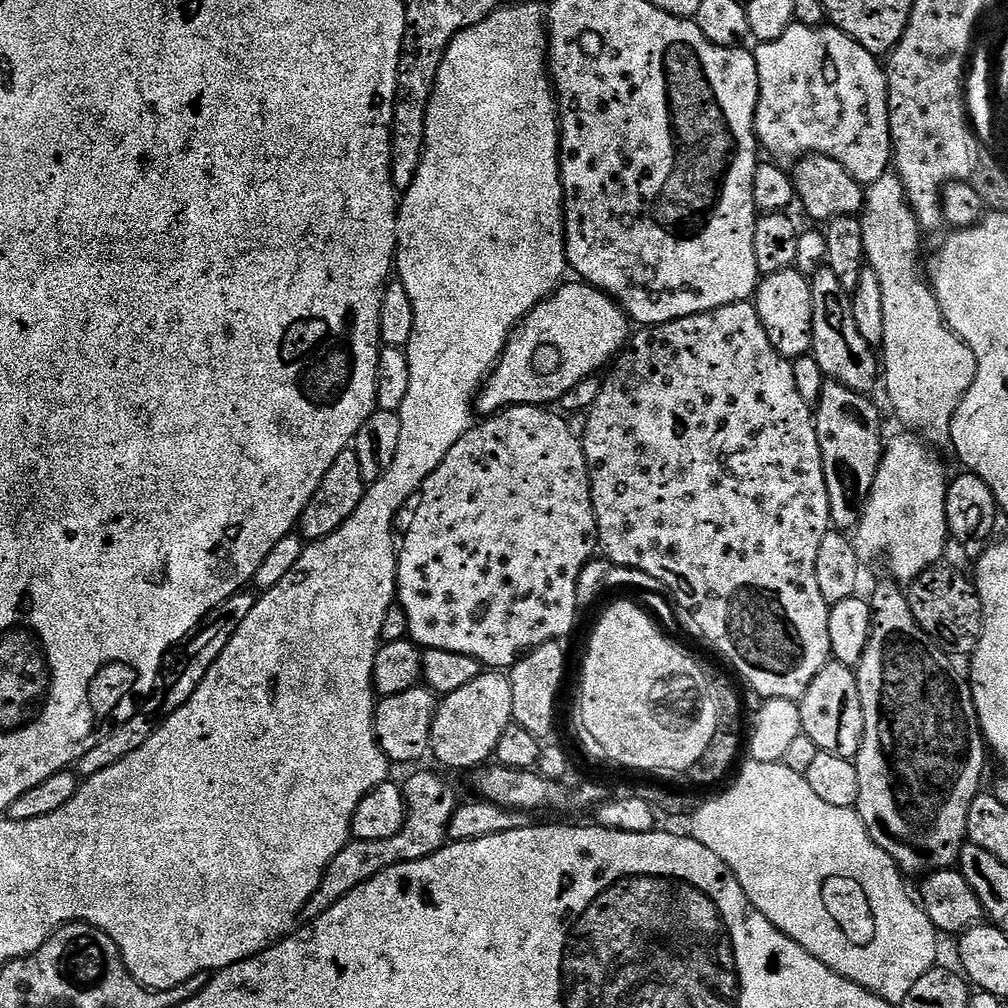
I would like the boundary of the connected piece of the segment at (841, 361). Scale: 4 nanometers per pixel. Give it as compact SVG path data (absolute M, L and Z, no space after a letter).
M821 266L816 273L811 273L812 285L812 351L818 366L823 370L829 381L846 386L855 392L871 393L871 388L878 384L878 356L874 348L862 338L861 331L854 320L852 296L842 286L835 274L827 266Z

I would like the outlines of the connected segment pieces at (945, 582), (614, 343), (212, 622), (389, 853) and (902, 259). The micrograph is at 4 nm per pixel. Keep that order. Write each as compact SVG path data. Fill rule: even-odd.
M947 566L928 568L917 580L911 581L906 592L918 626L931 640L952 654L971 654L976 649L980 631L984 628L984 607L980 596L976 592L975 583L964 576L967 575L963 571Z
M561 283L552 295L540 304L535 304L528 315L512 329L504 347L504 355L496 363L490 375L485 379L475 401L474 408L480 414L495 414L517 404L535 404L548 406L559 402L578 382L589 379L603 364L611 365L619 357L630 339L630 321L623 308L590 284Z
M241 590L214 610L210 610L210 614L206 614L206 618L202 618L202 622L198 622L198 626L194 626L194 630L190 630L188 636L180 639L164 655L162 665L164 693L160 697L158 697L159 695L155 697L157 713L140 710L130 718L130 722L117 724L111 732L107 732L102 739L97 740L92 749L86 750L86 754L82 754L82 758L74 765L75 771L81 777L87 778L114 766L114 762L122 762L122 758L126 758L126 754L134 754L134 750L138 750L142 746L142 742L146 742L146 738L150 738L156 733L162 718L171 712L178 711L190 698L190 694L194 694L194 690L198 690L198 686L204 682L206 674L212 669L214 662L220 659L222 650L228 647L230 638L236 635L238 626L244 625L246 614L250 614L254 610L256 603L258 603L258 596L255 591Z
M416 772L413 776L402 780L402 787L408 811L402 830L398 830L398 834L394 834L392 838L382 838L378 842L362 842L361 840L349 842L328 863L318 890L314 890L310 902L306 902L302 913L305 921L317 920L322 913L330 910L330 906L337 904L346 894L354 891L359 884L365 884L382 870L395 864L418 862L444 847L448 840L450 818L458 803L455 786L450 781L443 780L436 772Z
M889 170L872 184L864 194L864 210L859 217L862 241L865 243L867 267L877 272L882 288L882 313L885 338L882 345L882 388L888 391L888 400L905 429L915 430L929 445L947 445L952 438L952 416L958 410L960 399L976 381L976 359L960 339L948 328L938 298L928 282L925 265L920 264L920 236L922 229L914 210L908 205L908 195L895 171Z

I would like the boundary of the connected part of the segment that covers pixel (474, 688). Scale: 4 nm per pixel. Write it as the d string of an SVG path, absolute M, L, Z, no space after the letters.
M500 670L481 671L474 682L462 686L462 690L454 690L454 694L437 703L432 723L431 755L436 755L437 762L448 768L479 769L493 759L498 738L502 738L502 730L510 723L513 718L509 677Z

